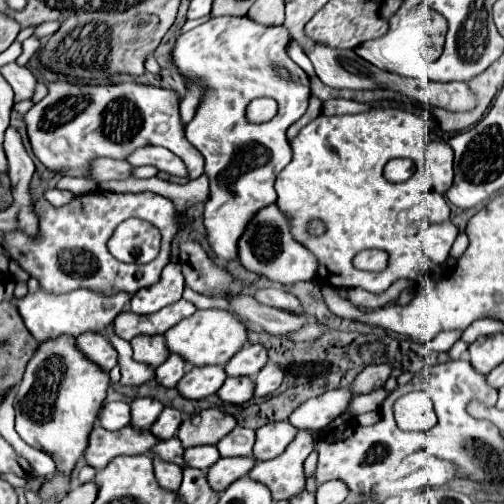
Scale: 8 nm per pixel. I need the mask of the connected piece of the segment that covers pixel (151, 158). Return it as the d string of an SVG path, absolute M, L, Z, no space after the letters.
M143 146L143 148L135 150L127 158L127 162L131 162L133 166L155 166L155 168L165 170L169 174L189 178L183 160L179 156L175 156L173 152L169 152L167 148L161 148L161 146Z

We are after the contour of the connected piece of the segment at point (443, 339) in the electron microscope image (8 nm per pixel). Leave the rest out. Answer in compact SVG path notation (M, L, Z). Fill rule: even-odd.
M453 330L453 332L439 332L427 346L433 350L433 352L447 352L459 338L461 338L461 330Z

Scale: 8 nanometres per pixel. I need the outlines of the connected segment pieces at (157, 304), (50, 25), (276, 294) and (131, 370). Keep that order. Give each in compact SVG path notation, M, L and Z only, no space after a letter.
M171 262L163 268L159 282L135 292L135 296L131 300L131 310L135 314L153 314L153 312L161 310L163 306L169 306L169 304L181 300L183 286L185 284L183 284L181 268L179 268L179 264Z
M43 22L37 30L35 30L35 36L37 38L45 38L45 36L53 36L57 30L61 28L61 22Z
M261 288L261 290L255 290L253 292L255 300L261 302L261 304L267 304L267 306L277 306L277 308L283 308L283 310L291 310L291 312L303 312L299 308L299 300L285 292L285 290L275 290L275 288Z
M111 324L105 328L105 334L117 352L119 352L119 366L121 366L121 384L123 386L143 386L149 380L155 380L155 368L147 366L143 362L135 362L131 358L130 342L120 338L111 330Z

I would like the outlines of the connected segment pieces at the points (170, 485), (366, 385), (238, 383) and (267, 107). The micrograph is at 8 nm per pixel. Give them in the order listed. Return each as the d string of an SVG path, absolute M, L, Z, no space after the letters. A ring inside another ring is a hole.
M153 456L153 464L155 464L157 482L167 490L179 490L179 486L181 486L181 468L171 464L171 462L163 462L161 458L155 458L155 456Z
M371 364L355 378L351 388L355 390L355 394L373 392L377 388L383 388L383 384L391 376L391 372L393 372L393 368L389 364Z
M227 378L225 384L219 388L217 396L231 404L243 404L253 398L255 382L253 378Z
M255 98L247 106L247 120L251 124L261 124L271 120L277 114L277 102L271 98Z

